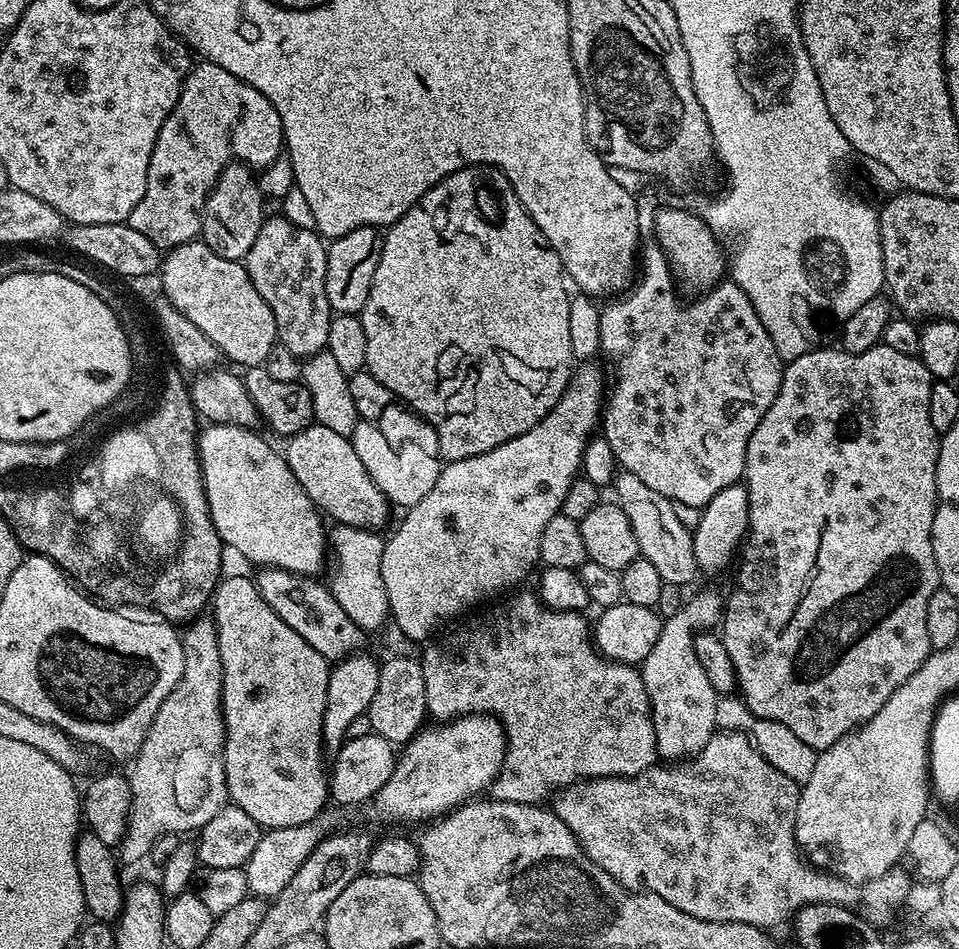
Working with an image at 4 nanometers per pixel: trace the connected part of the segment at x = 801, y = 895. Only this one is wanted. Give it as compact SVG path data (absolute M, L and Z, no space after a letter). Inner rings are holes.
M718 730L710 738L710 742L706 742L702 751L683 762L653 766L647 768L645 772L639 772L637 776L599 776L597 780L578 780L575 784L569 784L567 788L561 788L555 793L554 811L557 818L576 835L576 841L584 849L585 857L608 876L614 877L619 887L625 890L653 892L664 898L666 902L670 902L670 906L676 906L678 910L694 918L700 918L706 922L746 922L768 930L771 929L771 924L780 924L783 920L791 921L797 912L811 904L837 904L842 908L855 910L872 926L890 923L895 918L896 911L899 908L901 910L905 903L908 891L914 883L913 877L911 875L908 877L903 872L903 867L897 866L878 878L856 883L845 880L844 877L835 875L831 871L819 872L818 869L811 868L803 860L805 857L802 855L802 849L796 843L796 811L800 801L800 790L801 785L797 781L792 780L782 770L776 769L767 761L767 758L753 744L751 736L744 732Z

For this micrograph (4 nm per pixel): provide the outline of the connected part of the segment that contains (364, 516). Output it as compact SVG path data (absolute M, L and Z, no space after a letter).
M312 423L309 428L287 441L288 449L283 449L284 461L290 466L294 478L306 490L310 502L319 508L329 521L345 528L367 528L380 530L388 520L390 505L382 490L366 474L366 466L358 459L351 439L342 434L334 434L321 424Z

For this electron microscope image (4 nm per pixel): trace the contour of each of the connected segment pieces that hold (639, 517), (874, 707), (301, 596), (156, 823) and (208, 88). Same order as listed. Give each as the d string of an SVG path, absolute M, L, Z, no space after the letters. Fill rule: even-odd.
M617 471L614 481L616 488L615 503L620 505L622 514L630 518L630 527L634 529L634 538L638 538L640 555L658 569L665 584L687 586L695 576L698 576L696 559L694 558L694 542L692 532L684 529L680 521L677 505L666 499L658 490L650 490L646 482L638 478L638 474Z
M883 342L876 344L870 350L866 350L865 353L848 353L836 346L834 348L820 347L824 346L816 346L813 352L812 349L805 350L803 354L791 357L783 365L784 377L780 383L778 394L774 398L770 410L766 410L762 422L758 422L754 434L750 434L750 442L746 446L746 462L744 463L742 477L742 483L748 489L748 530L746 539L742 544L742 555L739 557L739 560L741 560L740 569L736 572L736 589L733 590L732 597L730 595L727 597L722 617L722 629L724 628L722 639L726 646L726 654L736 668L738 692L745 706L758 718L772 719L774 722L780 722L788 726L810 750L823 750L834 746L834 742L838 742L843 736L855 732L860 725L865 724L870 718L874 718L874 714L878 714L878 710L882 710L886 698L890 698L890 694L894 694L894 690L898 690L898 686L902 686L902 682L906 682L906 678L910 678L910 674L914 674L914 670L918 670L918 666L922 666L922 662L933 651L930 634L926 630L926 606L932 595L941 587L940 568L936 565L934 546L932 545L932 527L934 526L934 514L938 503L936 467L938 466L941 441L941 437L934 430L934 422L930 422L930 390L934 383L934 377L930 374L930 370L926 370L926 366L920 360L919 355L907 356L906 354L900 354Z
M271 566L261 567L257 572L260 573L254 576L256 589L258 594L262 594L266 606L270 606L270 610L274 610L274 614L294 630L294 634L302 634L302 638L306 638L306 642L310 642L324 660L339 662L363 649L360 647L364 644L365 629L360 628L358 622L342 610L342 606L338 606L327 583L319 584L319 579Z
M204 614L191 621L183 629L180 641L184 659L182 678L166 702L162 702L140 751L131 761L132 813L128 816L128 831L118 845L121 865L138 863L159 842L160 836L168 836L171 832L192 832L195 828L196 831L203 830L206 822L229 803L224 773L224 674L215 619Z
M197 63L184 80L174 110L170 110L166 122L162 122L162 130L158 130L158 138L150 154L150 166L146 170L146 194L142 194L126 223L138 230L138 234L146 234L146 238L161 249L171 250L179 244L188 244L201 235L200 211L222 169L230 163L243 162L253 170L263 170L281 156L283 148L282 118L278 118L278 110L270 106L261 92L246 82L236 80L234 74L230 74L230 70L222 70L222 66Z

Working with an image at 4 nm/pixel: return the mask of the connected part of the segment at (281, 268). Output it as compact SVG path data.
M283 216L265 219L244 259L248 277L274 314L277 341L300 360L328 345L332 311L325 290L327 261L323 239L314 230L302 229Z

